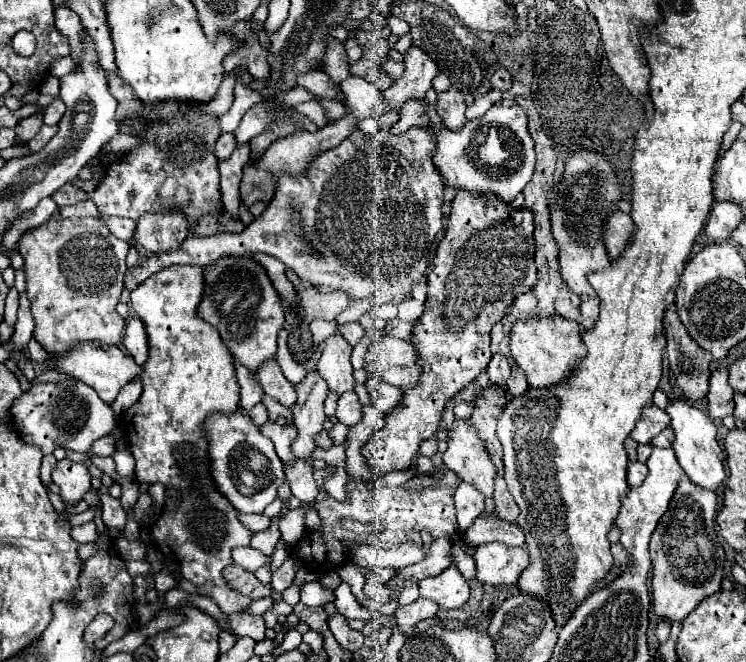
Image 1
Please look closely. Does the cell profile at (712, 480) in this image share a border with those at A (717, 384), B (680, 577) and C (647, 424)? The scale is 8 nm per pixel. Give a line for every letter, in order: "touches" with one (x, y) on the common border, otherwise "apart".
A: touches (711, 417)
B: touches (697, 484)
C: touches (669, 417)

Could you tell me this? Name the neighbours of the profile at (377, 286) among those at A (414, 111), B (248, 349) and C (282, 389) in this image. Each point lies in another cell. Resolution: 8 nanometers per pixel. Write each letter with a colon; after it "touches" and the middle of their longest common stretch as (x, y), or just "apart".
A: touches (409, 130)
B: touches (227, 254)
C: apart

